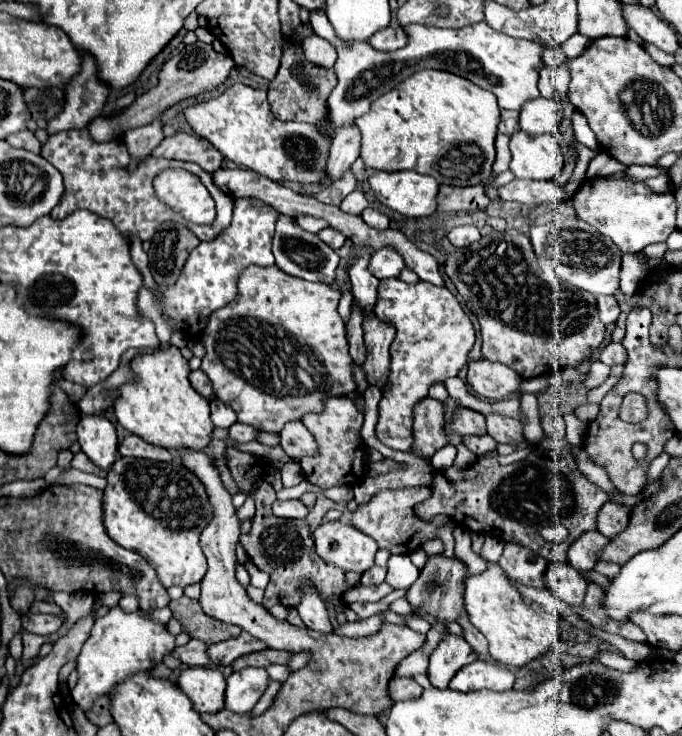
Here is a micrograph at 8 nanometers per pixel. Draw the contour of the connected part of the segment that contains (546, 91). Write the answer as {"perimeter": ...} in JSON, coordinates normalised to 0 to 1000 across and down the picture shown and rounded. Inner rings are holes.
{"perimeter":[[[798,92],[795,98],[792,98],[792,111],[789,111],[789,122],[792,122],[792,128],[798,130],[798,133],[815,133],[815,122],[812,122],[812,117],[809,117],[809,98],[806,98],[806,92]]]}

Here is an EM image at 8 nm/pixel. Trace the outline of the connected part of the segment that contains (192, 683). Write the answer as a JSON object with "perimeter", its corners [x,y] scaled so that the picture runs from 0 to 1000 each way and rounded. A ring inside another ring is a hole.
{"perimeter":[[[276,908],[267,910],[261,932],[284,954],[284,962],[296,967],[328,965],[331,924],[320,908]]]}

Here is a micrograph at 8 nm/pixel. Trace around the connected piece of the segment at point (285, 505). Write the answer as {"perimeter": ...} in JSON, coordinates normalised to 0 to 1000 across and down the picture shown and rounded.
{"perimeter":[[[405,679],[399,685],[399,698],[408,704],[449,704],[452,693],[440,679]]]}

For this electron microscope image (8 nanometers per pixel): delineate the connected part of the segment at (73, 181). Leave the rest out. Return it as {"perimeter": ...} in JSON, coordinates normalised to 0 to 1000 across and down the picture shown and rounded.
{"perimeter":[[[117,174],[117,177],[97,177],[97,179],[85,179],[79,185],[73,185],[59,204],[59,212],[65,212],[73,223],[79,223],[88,236],[94,239],[94,264],[88,269],[88,274],[79,280],[79,285],[73,288],[73,293],[79,299],[91,299],[100,291],[106,291],[114,283],[126,283],[150,296],[161,296],[167,302],[167,307],[182,318],[199,318],[208,326],[220,326],[229,315],[229,310],[243,302],[243,299],[261,299],[258,291],[238,277],[229,264],[226,264],[226,253],[223,245],[232,234],[243,231],[243,228],[270,228],[282,236],[287,236],[293,245],[308,245],[308,236],[299,234],[290,223],[282,220],[255,220],[255,217],[243,217],[243,215],[214,215],[211,220],[202,223],[199,231],[185,231],[182,226],[191,221],[191,211],[185,204],[182,193],[141,193],[129,174]]]}

